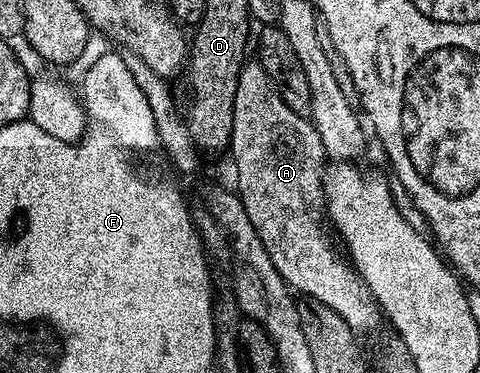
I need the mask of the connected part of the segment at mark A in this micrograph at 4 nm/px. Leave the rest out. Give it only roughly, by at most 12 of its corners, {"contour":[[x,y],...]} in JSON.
{"contour":[[258,61],[238,77],[241,203],[287,286],[353,332],[382,312],[326,226],[326,154]]}

